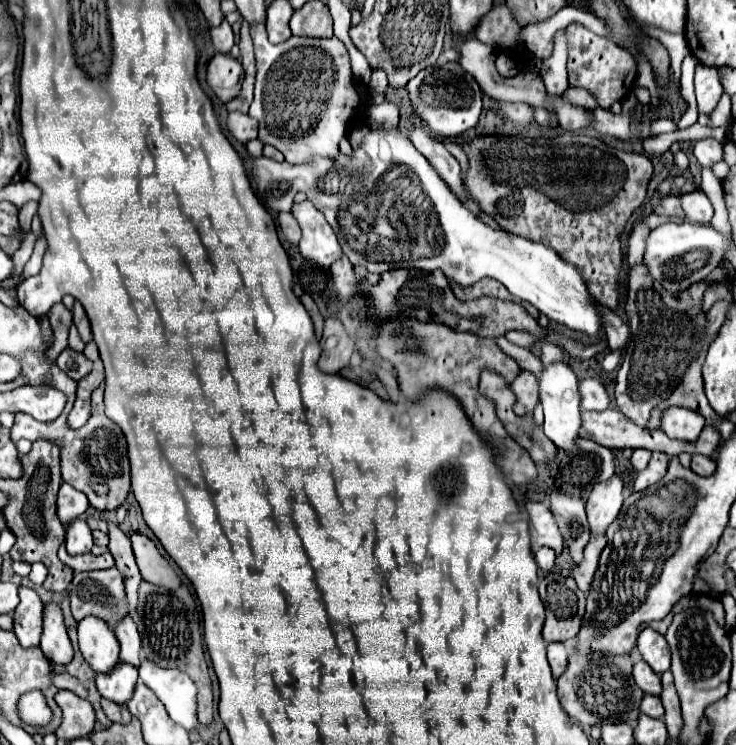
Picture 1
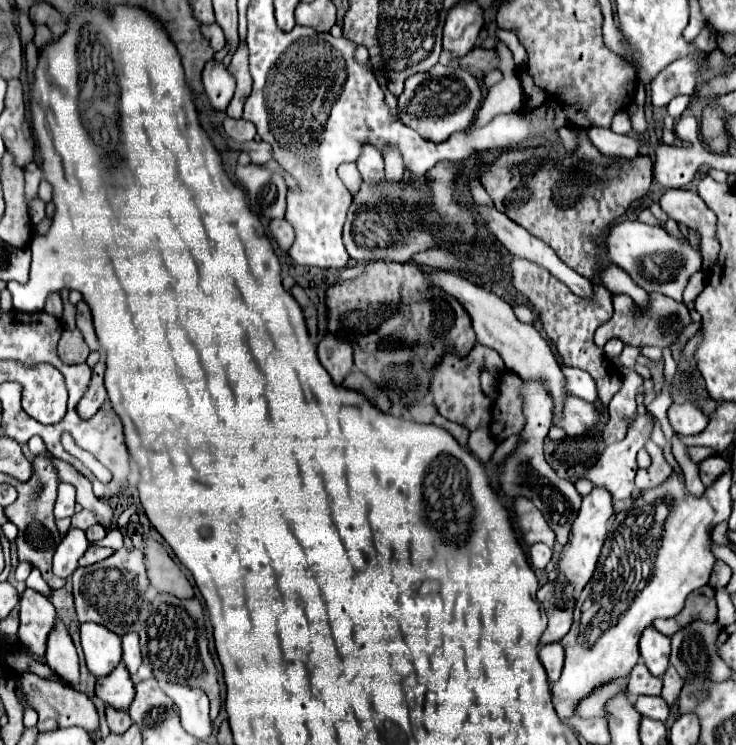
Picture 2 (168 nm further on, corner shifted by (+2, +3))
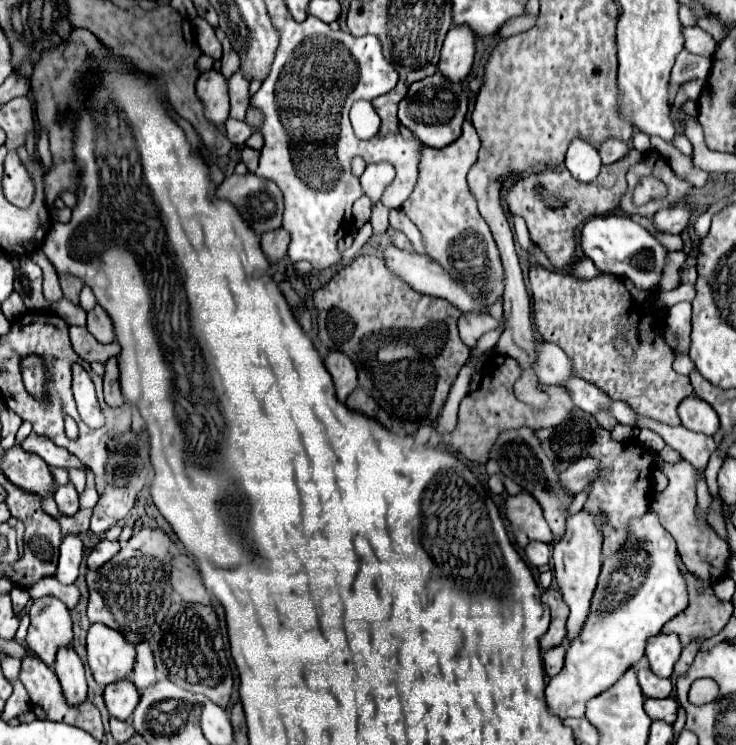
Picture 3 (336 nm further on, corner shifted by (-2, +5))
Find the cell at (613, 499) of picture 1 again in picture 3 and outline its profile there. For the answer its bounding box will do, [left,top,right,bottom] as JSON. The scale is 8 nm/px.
[553,510,603,642]

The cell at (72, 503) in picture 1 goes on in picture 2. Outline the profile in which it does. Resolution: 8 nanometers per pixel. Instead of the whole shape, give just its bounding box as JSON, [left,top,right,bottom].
[55,484,75,518]

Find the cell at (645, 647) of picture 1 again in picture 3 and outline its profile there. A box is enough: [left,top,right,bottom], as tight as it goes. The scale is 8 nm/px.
[647,634,681,678]

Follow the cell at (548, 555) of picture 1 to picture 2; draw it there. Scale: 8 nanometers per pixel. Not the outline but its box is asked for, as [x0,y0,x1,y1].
[529,544,551,570]

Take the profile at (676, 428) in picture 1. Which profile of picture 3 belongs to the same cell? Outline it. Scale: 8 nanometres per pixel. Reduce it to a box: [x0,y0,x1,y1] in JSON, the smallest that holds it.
[679,394,719,436]

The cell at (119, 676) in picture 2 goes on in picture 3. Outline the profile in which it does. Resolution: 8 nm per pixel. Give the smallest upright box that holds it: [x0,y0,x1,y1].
[105,680,139,720]

